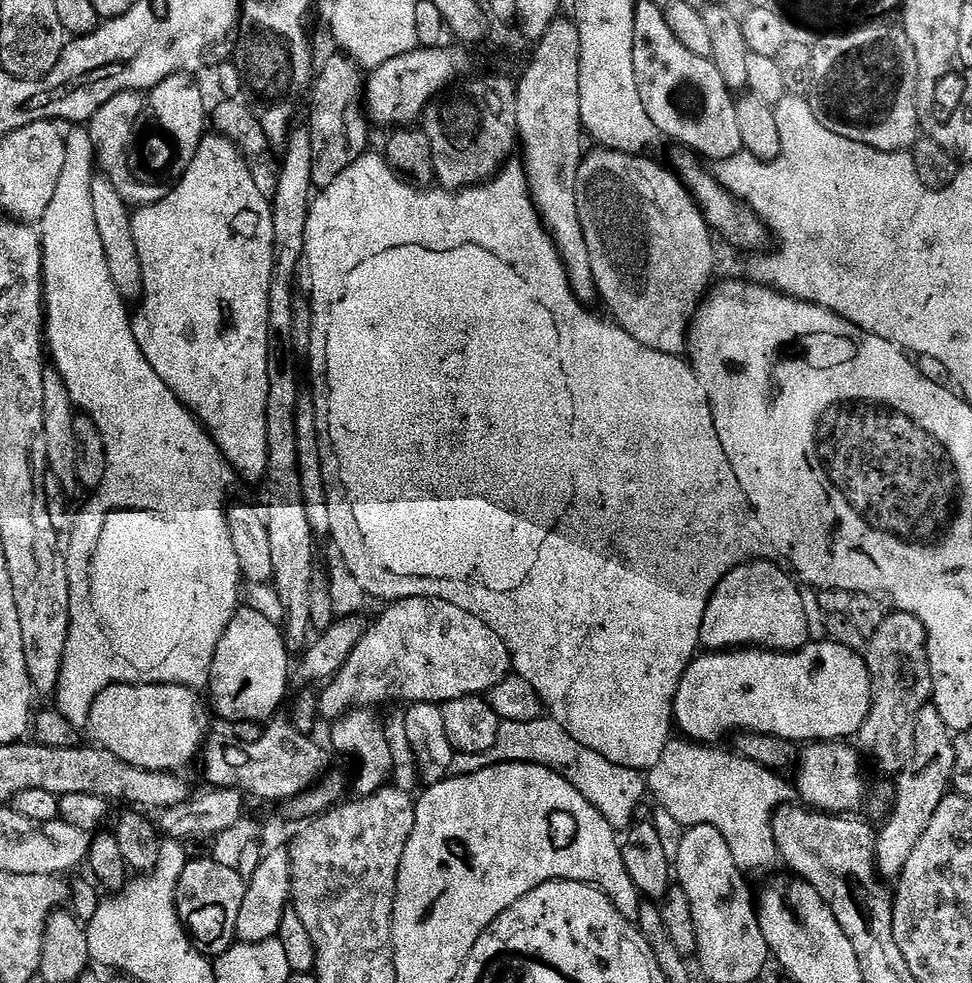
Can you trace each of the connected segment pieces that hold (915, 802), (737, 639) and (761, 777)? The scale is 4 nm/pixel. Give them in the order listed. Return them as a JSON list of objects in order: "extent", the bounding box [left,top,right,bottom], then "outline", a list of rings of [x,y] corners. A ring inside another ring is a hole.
[{"extent":[876,706,956,878],"outline":[[[926,706],[918,714],[913,756],[898,776],[900,785],[896,788],[896,806],[892,810],[892,817],[885,822],[884,829],[879,829],[876,837],[876,867],[881,877],[892,876],[892,878],[896,878],[903,872],[910,854],[914,854],[914,846],[918,846],[918,842],[922,838],[922,834],[926,834],[938,806],[942,803],[944,797],[949,795],[955,770],[956,745],[953,733],[949,732],[948,727],[942,722],[942,714],[938,714],[936,707]]]},{"extent":[700,558,809,652],"outline":[[[756,558],[749,563],[740,564],[737,568],[731,568],[720,579],[718,587],[712,591],[700,631],[700,642],[705,649],[748,650],[753,648],[769,652],[798,652],[809,643],[806,606],[801,585],[787,571],[784,573],[778,565],[764,559]]]},{"extent":[647,738,797,872],"outline":[[[684,738],[679,739],[669,742],[662,758],[658,758],[653,768],[648,769],[647,791],[656,795],[657,802],[668,811],[669,818],[684,824],[685,829],[703,826],[718,830],[722,838],[726,838],[726,846],[730,846],[730,854],[734,854],[734,862],[741,872],[764,872],[778,864],[772,822],[778,810],[791,805],[797,799],[797,789],[780,777],[783,775],[777,774],[771,768],[764,768],[753,760],[745,760],[739,754],[731,756],[728,752],[718,752],[718,748],[714,746],[703,746]]]}]

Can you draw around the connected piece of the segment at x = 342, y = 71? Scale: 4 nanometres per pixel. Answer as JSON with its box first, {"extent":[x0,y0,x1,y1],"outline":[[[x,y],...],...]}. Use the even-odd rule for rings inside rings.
{"extent":[306,55,370,190],"outline":[[[335,55],[325,62],[321,72],[319,69],[313,81],[306,121],[313,155],[311,182],[318,190],[328,188],[348,165],[367,151],[368,128],[370,129],[365,113],[357,103],[361,99],[364,84],[361,69],[347,56]]]}

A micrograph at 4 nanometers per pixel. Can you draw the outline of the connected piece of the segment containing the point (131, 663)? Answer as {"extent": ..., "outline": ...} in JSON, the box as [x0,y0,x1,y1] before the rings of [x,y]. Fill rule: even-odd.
{"extent":[38,126,242,718],"outline":[[[72,126],[72,129],[67,129],[64,137],[64,145],[66,146],[66,163],[62,166],[62,175],[58,178],[58,187],[54,189],[54,198],[50,198],[50,206],[46,206],[46,214],[38,221],[38,231],[40,234],[40,245],[44,251],[44,339],[46,341],[46,352],[50,357],[51,367],[59,374],[60,380],[64,383],[65,390],[69,394],[69,398],[72,400],[73,405],[81,413],[85,412],[90,419],[96,423],[95,431],[102,438],[103,448],[106,450],[106,474],[103,475],[103,480],[97,487],[88,501],[84,509],[80,513],[75,513],[74,519],[70,524],[70,531],[67,533],[66,539],[66,559],[68,562],[68,585],[70,586],[70,626],[68,627],[68,641],[66,642],[66,654],[64,655],[64,661],[62,662],[62,670],[60,671],[60,684],[56,687],[54,693],[54,700],[57,700],[58,710],[69,718],[80,718],[87,717],[88,709],[92,707],[92,703],[98,698],[98,694],[102,694],[102,690],[109,688],[111,684],[177,684],[183,688],[190,688],[193,690],[201,690],[200,688],[207,689],[209,687],[212,678],[212,663],[214,662],[214,654],[216,653],[216,647],[218,642],[222,638],[222,634],[226,630],[226,626],[232,621],[232,616],[238,611],[238,605],[242,600],[242,577],[240,575],[240,567],[238,566],[238,554],[234,554],[234,542],[230,542],[230,530],[228,529],[228,512],[226,507],[224,508],[224,499],[228,496],[228,487],[231,486],[232,480],[234,481],[234,473],[232,471],[231,464],[224,459],[224,455],[220,453],[220,447],[215,444],[212,440],[212,436],[208,433],[205,428],[199,426],[193,426],[188,432],[188,441],[184,444],[184,453],[180,456],[180,420],[189,419],[190,413],[187,406],[185,406],[180,399],[173,394],[173,392],[166,386],[166,382],[162,382],[162,378],[158,378],[158,374],[154,374],[154,370],[150,366],[150,362],[146,362],[146,358],[142,354],[142,350],[138,346],[138,342],[134,338],[132,333],[132,321],[130,319],[129,309],[126,307],[126,301],[123,296],[118,294],[118,290],[114,286],[114,278],[110,278],[110,266],[106,266],[106,250],[102,250],[102,237],[98,234],[98,226],[94,223],[94,206],[90,203],[90,186],[92,185],[92,178],[94,175],[94,169],[92,169],[92,159],[98,156],[94,138],[88,132],[87,127],[84,126]],[[152,460],[169,460],[172,465],[160,464],[156,468],[156,464]],[[114,568],[122,568],[123,572],[110,572]]]}

